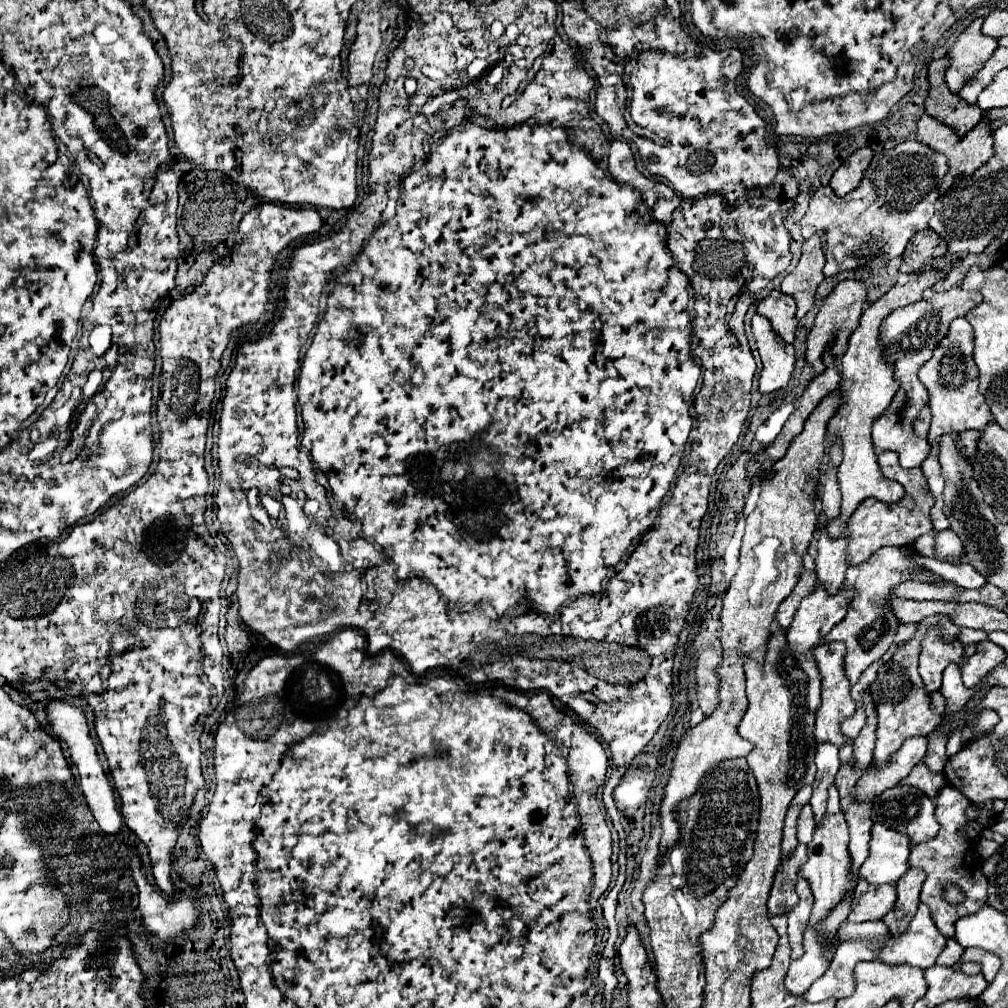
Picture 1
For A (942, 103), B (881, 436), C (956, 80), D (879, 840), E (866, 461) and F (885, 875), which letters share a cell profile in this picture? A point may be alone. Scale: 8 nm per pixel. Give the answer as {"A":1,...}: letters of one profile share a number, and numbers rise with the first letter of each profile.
{"A":1,"B":2,"C":3,"D":4,"E":5,"F":4}

